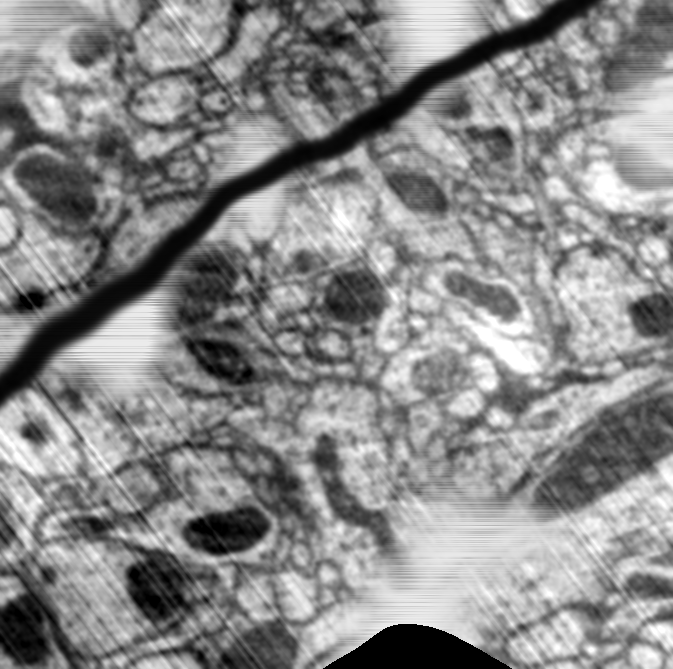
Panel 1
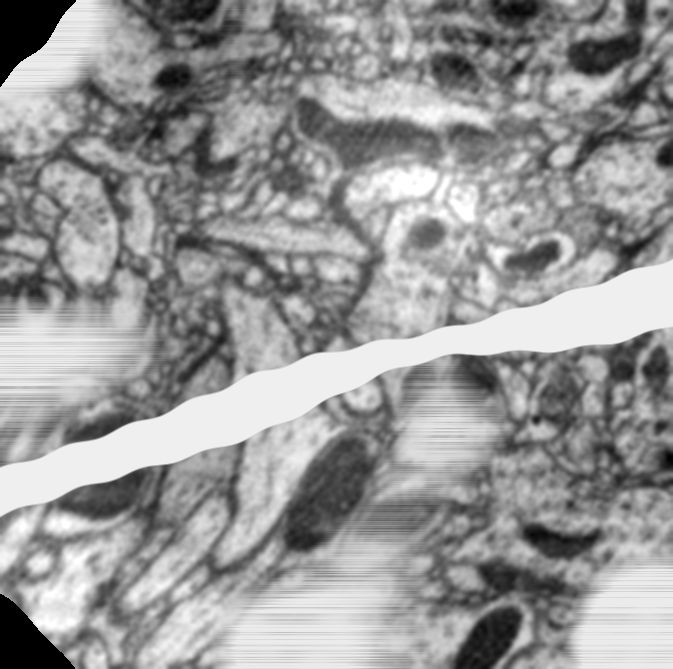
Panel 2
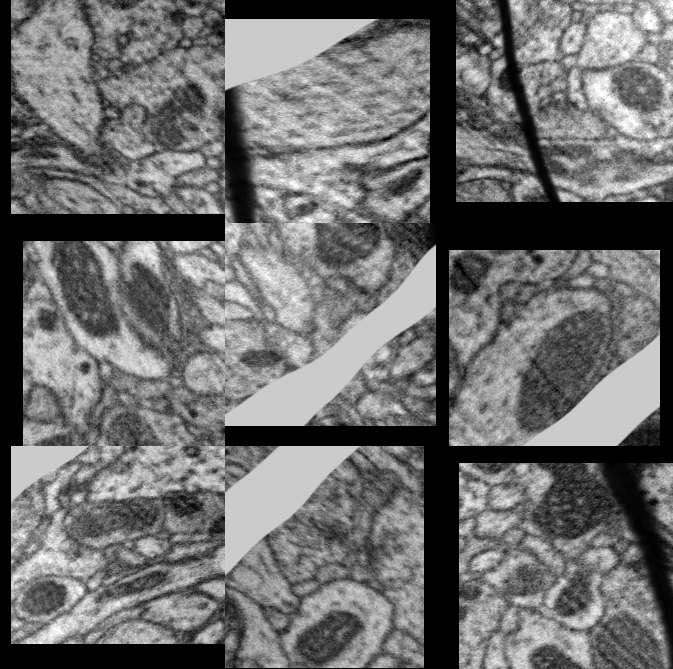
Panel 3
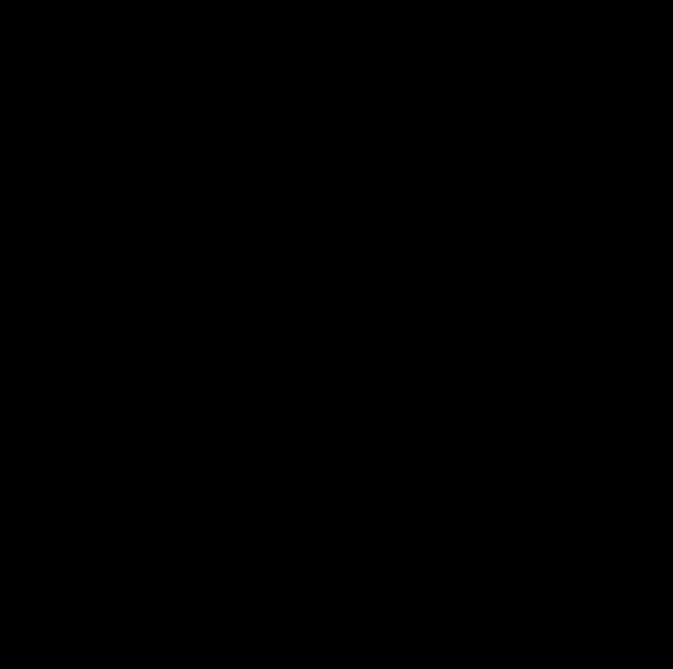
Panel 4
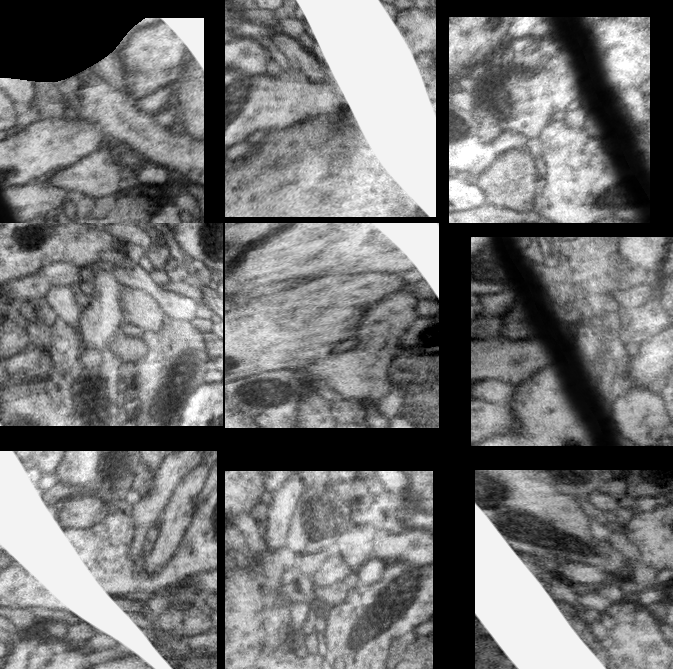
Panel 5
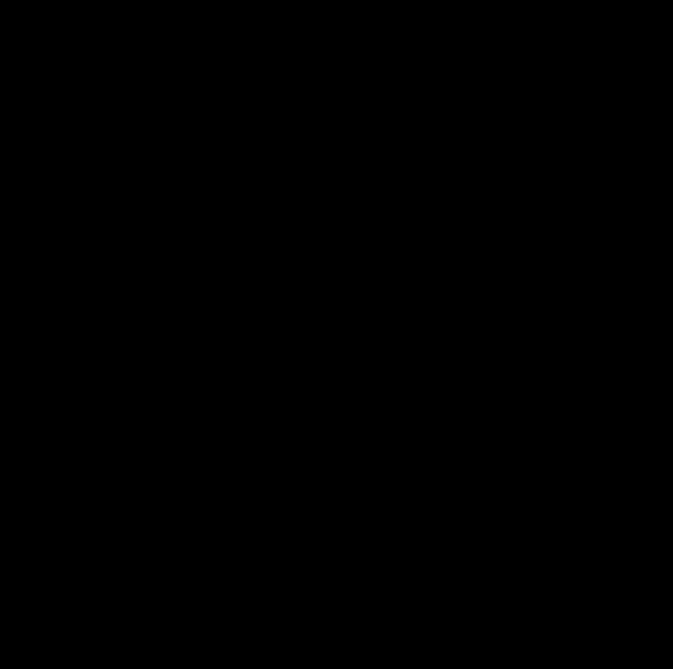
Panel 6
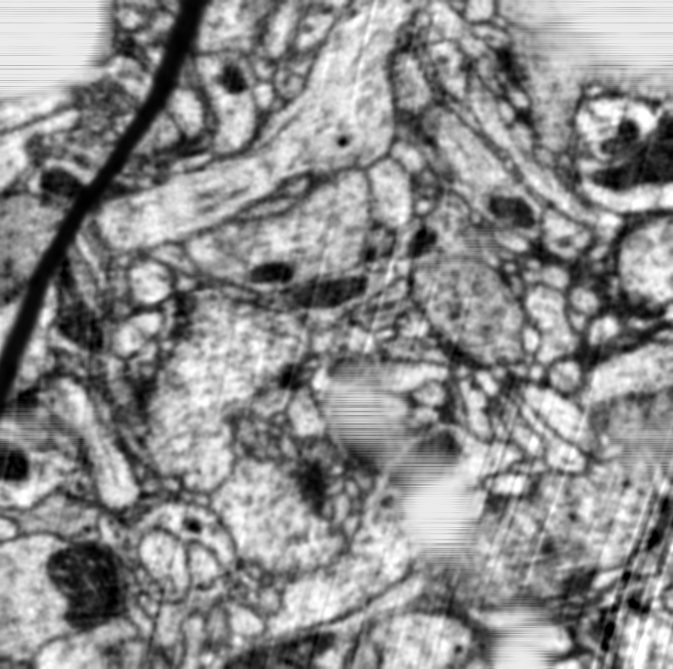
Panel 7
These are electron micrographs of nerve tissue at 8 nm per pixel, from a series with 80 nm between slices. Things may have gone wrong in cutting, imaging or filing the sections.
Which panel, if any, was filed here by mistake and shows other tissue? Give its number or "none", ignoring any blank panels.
3

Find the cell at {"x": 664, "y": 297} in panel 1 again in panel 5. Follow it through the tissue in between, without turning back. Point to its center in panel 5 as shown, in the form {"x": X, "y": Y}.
{"x": 643, "y": 661}

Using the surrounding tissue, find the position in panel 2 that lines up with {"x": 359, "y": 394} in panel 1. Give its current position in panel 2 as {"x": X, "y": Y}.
{"x": 520, "y": 454}

